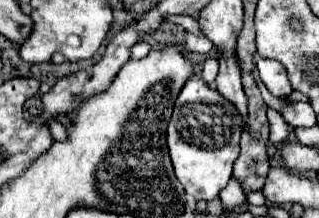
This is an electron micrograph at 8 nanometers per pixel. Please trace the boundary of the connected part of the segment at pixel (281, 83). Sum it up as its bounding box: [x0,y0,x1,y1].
[261,60,293,98]

